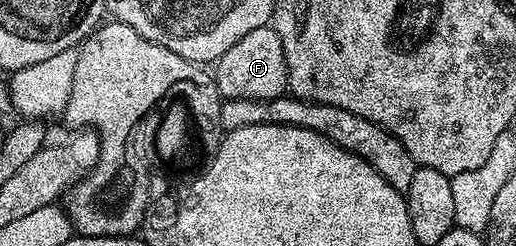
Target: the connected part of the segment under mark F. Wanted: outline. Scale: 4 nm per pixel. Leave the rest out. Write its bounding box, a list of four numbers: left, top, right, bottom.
[215,25,289,100]

